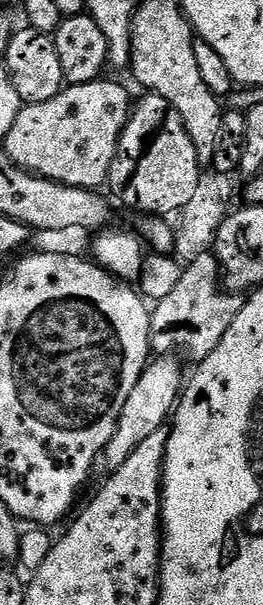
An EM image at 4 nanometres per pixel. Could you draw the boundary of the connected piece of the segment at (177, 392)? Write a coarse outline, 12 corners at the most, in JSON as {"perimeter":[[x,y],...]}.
{"perimeter":[[174,355],[147,363],[101,466],[114,472],[166,427],[184,390]]}

